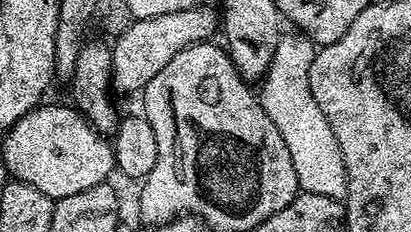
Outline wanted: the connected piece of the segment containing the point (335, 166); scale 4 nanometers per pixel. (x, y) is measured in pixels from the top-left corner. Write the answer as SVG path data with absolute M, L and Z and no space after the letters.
M281 34L272 64L259 84L258 98L262 109L266 109L266 117L278 125L286 149L290 149L290 161L294 161L301 192L344 201L348 198L348 174L342 161L342 149L338 149L338 137L334 137L326 113L318 109L318 101L314 101L314 93L310 93L310 65L314 65L318 47L307 35L292 34L296 35Z

